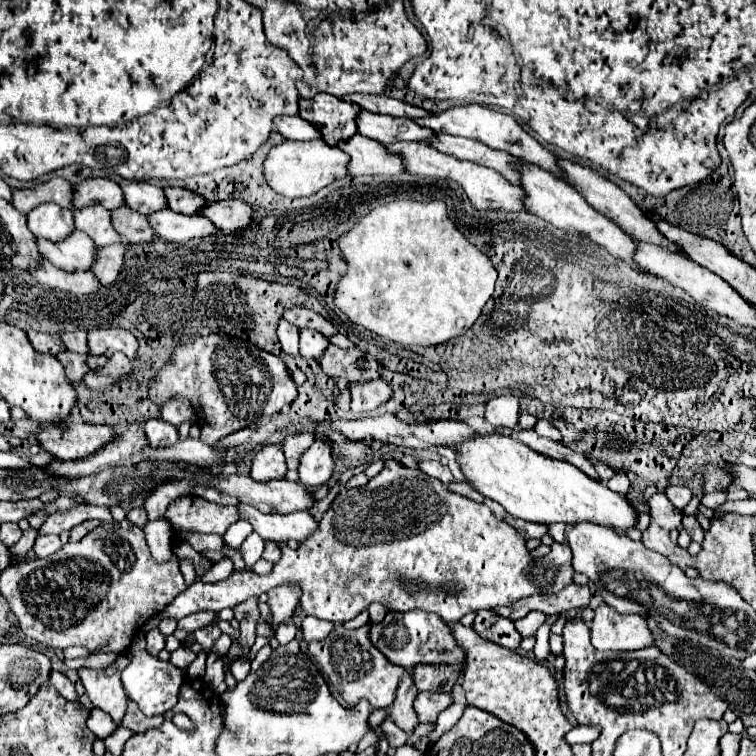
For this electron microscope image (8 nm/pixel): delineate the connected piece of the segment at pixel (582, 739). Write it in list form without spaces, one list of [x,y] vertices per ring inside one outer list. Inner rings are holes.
[[[575,725],[567,735],[565,735],[565,741],[569,745],[575,745],[575,743],[593,743],[593,739],[597,739],[599,731],[597,727],[585,727],[585,725]]]

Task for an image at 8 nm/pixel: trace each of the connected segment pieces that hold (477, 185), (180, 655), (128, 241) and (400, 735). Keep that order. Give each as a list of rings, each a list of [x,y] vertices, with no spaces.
[[[395,143],[389,145],[391,151],[399,151],[399,155],[405,155],[405,167],[409,167],[409,173],[419,175],[419,177],[433,177],[433,179],[451,179],[455,183],[459,183],[467,197],[471,199],[473,207],[477,211],[505,211],[505,213],[519,213],[519,211],[527,211],[525,209],[525,191],[519,185],[509,183],[503,175],[499,175],[497,171],[477,165],[477,163],[469,163],[463,159],[453,159],[429,145],[423,143]]]
[[[179,647],[177,651],[171,653],[171,659],[169,659],[173,665],[177,665],[179,669],[187,669],[193,661],[195,661],[195,653],[187,647]]]
[[[119,207],[113,211],[113,227],[121,235],[123,245],[139,245],[139,243],[151,243],[157,239],[157,233],[149,225],[147,217],[133,211],[131,207]]]
[[[387,717],[387,719],[381,723],[381,729],[387,733],[387,739],[389,739],[389,743],[391,743],[393,749],[399,749],[399,747],[403,747],[403,745],[407,743],[407,733],[401,731],[401,729],[391,721],[391,717]]]

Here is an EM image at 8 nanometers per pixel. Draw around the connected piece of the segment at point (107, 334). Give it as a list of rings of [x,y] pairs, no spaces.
[[[95,329],[89,333],[89,355],[111,357],[121,351],[133,361],[137,357],[137,349],[137,339],[125,329]]]

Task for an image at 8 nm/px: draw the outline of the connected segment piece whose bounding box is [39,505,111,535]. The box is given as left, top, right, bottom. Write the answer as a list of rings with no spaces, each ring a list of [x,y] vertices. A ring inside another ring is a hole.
[[[85,505],[85,507],[75,507],[73,511],[57,511],[47,517],[43,527],[39,529],[39,535],[49,535],[55,533],[59,535],[61,531],[71,531],[79,523],[87,519],[99,519],[99,521],[111,521],[111,513],[107,507],[97,507],[97,505]]]

